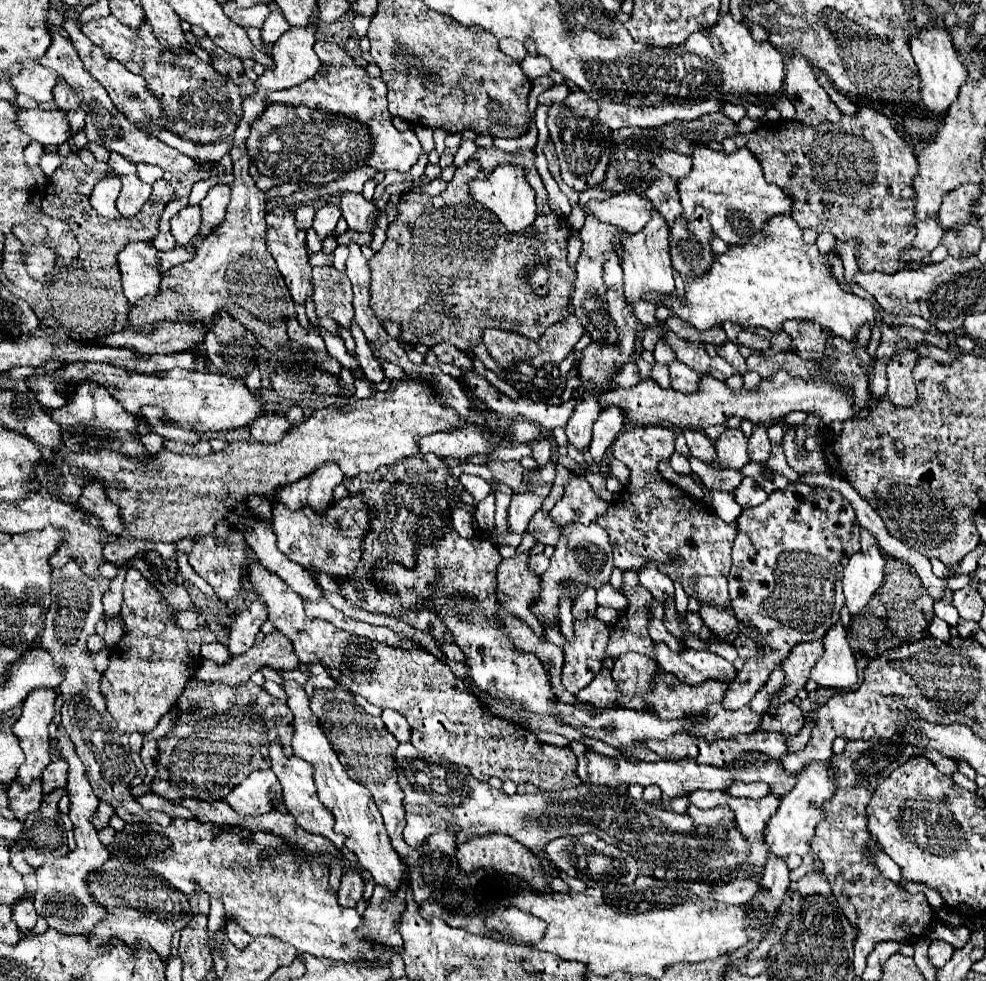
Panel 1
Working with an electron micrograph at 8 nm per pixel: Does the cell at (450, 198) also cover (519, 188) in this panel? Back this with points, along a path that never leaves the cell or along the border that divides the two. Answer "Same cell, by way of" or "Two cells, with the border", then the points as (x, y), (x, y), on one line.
Two cells, with the border (511, 164), (500, 164), (487, 179), (472, 180), (469, 183), (472, 198), (480, 206), (487, 207), (488, 210), (493, 211), (496, 218), (499, 219)

